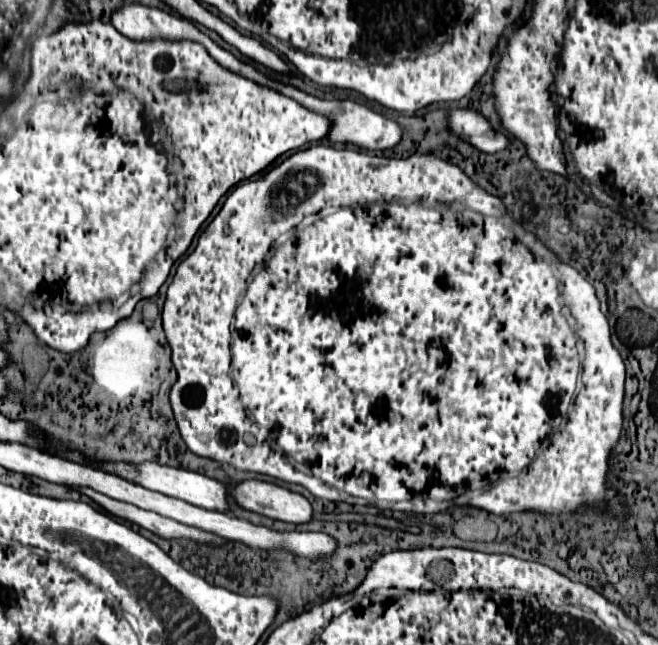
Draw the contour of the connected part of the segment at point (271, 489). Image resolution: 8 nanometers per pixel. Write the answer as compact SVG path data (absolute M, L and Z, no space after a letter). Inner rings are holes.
M243 480L243 482L237 482L235 486L229 486L227 492L243 510L249 510L273 520L305 524L313 516L313 508L305 496L297 492L289 492L287 488L271 482Z

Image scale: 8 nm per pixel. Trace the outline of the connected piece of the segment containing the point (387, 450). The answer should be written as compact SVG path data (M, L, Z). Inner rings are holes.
M315 144L299 150L271 168L271 172L257 180L240 182L236 187L207 231L201 234L197 248L179 264L163 306L163 330L171 344L173 366L179 376L171 388L171 406L181 436L193 454L231 464L243 472L259 472L301 484L314 496L327 501L375 506L383 511L435 514L457 504L479 506L495 514L523 510L573 514L579 508L583 510L587 502L595 508L599 502L607 502L615 518L627 516L625 498L607 482L609 452L621 434L625 384L625 364L609 342L607 318L599 308L595 289L587 276L559 262L533 234L525 232L522 224L508 216L499 198L475 186L457 166L431 154L413 154L407 160L395 160L369 156L355 148L335 148L331 144ZM319 212L327 214L311 226L297 230L295 240L275 248L267 260L271 246L287 228L293 230L305 216Z

